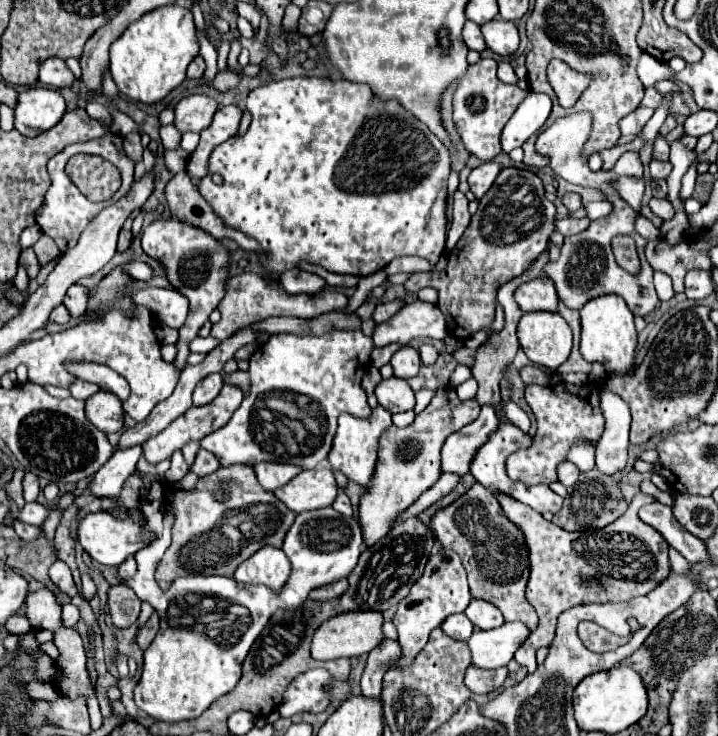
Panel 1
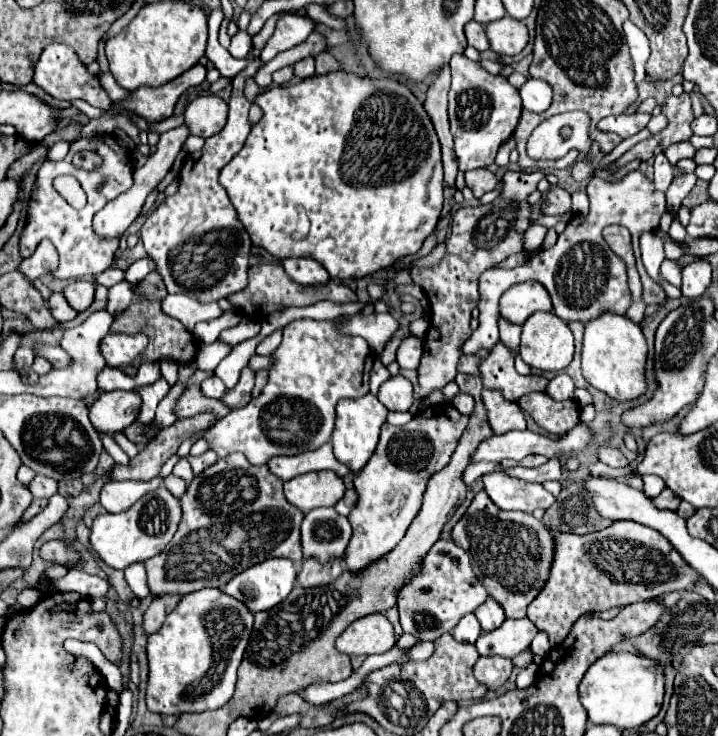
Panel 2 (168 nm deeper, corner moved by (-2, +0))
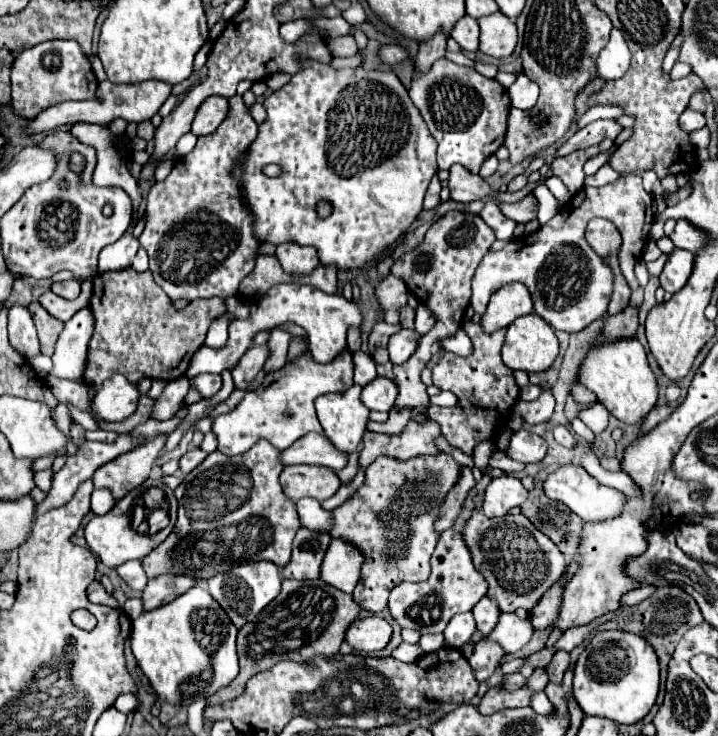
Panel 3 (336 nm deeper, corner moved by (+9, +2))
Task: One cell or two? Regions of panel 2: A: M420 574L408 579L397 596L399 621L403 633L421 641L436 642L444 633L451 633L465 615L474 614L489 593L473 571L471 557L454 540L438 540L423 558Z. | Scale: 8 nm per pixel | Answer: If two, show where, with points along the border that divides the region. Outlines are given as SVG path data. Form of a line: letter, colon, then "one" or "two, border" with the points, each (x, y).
A: one

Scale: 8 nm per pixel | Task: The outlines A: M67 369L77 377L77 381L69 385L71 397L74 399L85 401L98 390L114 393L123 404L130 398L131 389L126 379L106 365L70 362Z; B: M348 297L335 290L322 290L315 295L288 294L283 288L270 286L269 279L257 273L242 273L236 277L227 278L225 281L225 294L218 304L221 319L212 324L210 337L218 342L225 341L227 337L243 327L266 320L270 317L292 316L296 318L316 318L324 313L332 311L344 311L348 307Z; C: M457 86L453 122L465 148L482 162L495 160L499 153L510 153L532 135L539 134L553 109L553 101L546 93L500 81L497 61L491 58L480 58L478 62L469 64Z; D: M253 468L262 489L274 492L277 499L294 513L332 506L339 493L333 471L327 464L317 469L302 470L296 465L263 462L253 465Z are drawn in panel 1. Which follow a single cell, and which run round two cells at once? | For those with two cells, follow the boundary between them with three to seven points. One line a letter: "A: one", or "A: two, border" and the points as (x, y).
A: two, border (77, 379), (80, 378), (93, 382), (99, 389)
B: one
C: two, border (529, 90), (501, 130), (500, 144), (503, 151)
D: two, border (303, 470), (287, 482), (272, 491)

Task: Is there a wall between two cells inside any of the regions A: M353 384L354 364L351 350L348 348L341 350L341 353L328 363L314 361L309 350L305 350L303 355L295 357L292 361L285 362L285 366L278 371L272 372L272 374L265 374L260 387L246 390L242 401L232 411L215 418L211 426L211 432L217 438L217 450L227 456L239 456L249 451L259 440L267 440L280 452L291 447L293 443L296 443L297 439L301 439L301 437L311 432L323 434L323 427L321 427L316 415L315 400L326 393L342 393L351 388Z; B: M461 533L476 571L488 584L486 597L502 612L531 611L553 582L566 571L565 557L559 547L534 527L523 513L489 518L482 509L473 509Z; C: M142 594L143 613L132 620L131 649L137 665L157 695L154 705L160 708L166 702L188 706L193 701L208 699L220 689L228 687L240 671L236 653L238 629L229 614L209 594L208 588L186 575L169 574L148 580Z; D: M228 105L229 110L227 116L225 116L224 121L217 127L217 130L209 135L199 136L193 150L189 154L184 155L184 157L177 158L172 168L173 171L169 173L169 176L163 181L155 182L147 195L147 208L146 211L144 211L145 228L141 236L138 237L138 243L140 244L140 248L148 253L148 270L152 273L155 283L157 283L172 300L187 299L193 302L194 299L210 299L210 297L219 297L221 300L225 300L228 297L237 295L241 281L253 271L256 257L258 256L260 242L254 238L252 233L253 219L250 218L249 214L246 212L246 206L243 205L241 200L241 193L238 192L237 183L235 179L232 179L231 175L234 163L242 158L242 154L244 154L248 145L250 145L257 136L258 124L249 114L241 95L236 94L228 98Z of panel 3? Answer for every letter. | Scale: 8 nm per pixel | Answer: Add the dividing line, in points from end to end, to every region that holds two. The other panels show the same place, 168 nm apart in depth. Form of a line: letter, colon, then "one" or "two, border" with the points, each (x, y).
A: one
B: one
C: two, border (196, 584), (173, 600), (155, 609), (143, 612)
D: one

